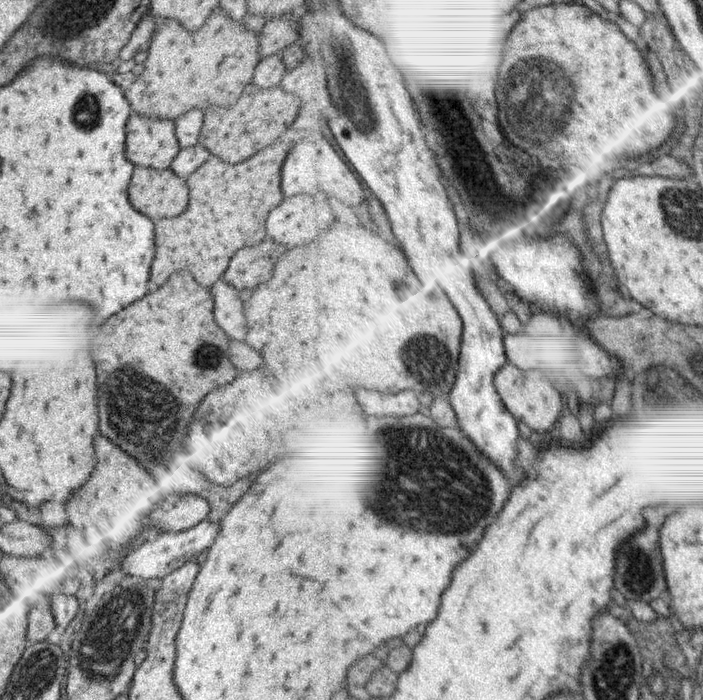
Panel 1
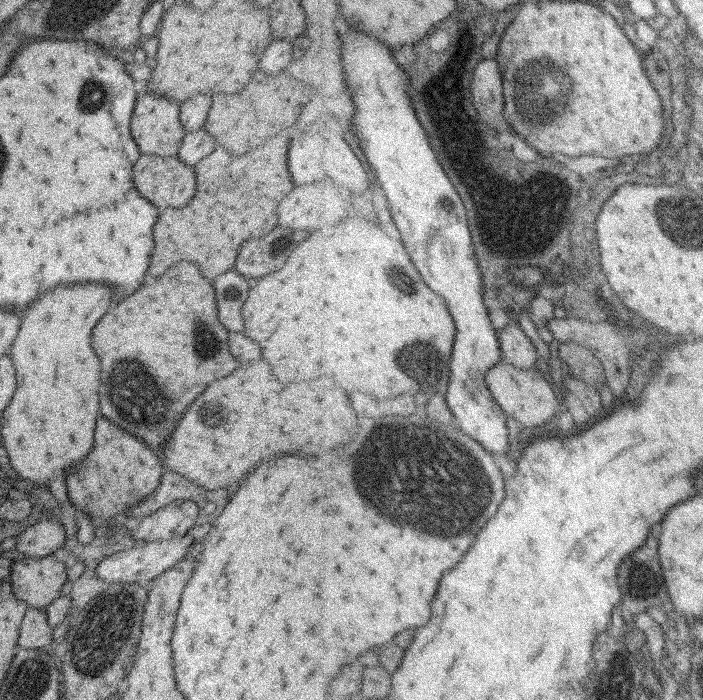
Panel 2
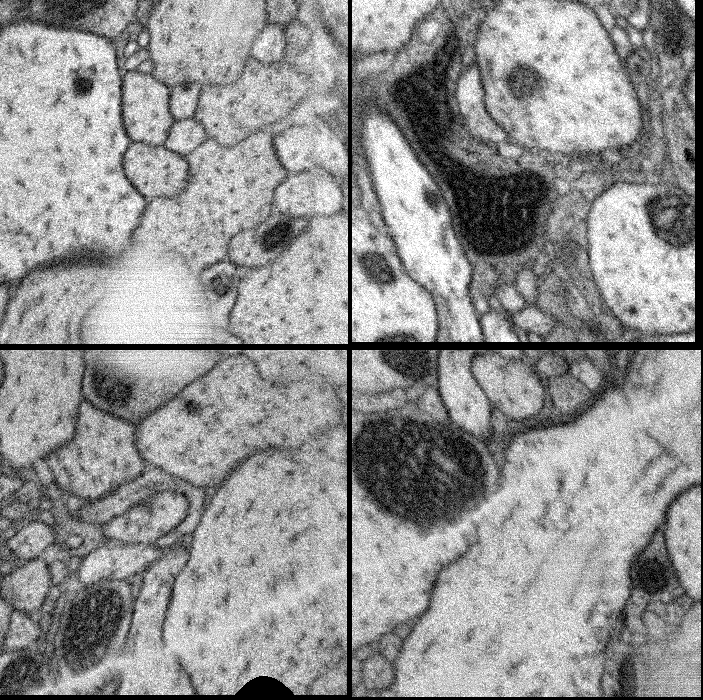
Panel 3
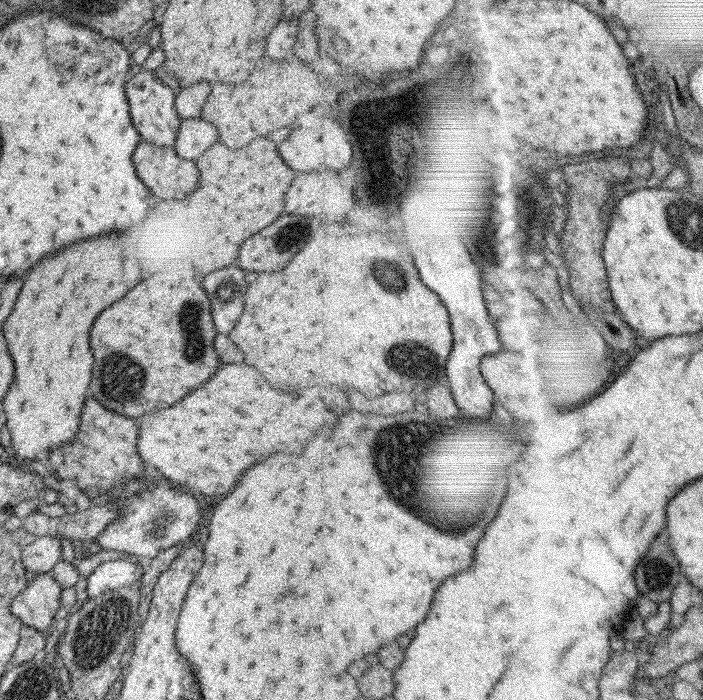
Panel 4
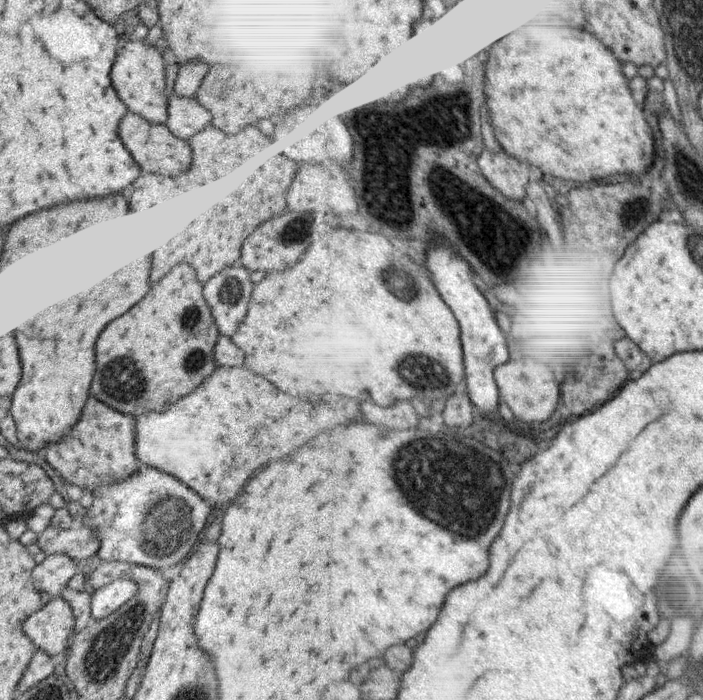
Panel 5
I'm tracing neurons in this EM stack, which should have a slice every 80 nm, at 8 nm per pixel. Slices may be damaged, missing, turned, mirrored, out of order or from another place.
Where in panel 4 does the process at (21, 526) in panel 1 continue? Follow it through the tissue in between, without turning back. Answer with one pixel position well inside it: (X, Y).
(39, 558)

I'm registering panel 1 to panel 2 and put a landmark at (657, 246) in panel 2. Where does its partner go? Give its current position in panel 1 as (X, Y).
(663, 241)

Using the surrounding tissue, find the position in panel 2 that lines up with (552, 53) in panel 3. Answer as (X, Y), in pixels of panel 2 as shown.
(566, 58)

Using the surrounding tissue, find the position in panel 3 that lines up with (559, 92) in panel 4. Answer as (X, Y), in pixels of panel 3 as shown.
(545, 92)

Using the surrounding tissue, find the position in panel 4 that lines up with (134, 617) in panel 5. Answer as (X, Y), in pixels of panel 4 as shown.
(122, 602)

